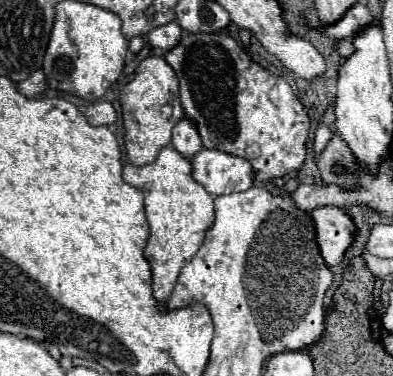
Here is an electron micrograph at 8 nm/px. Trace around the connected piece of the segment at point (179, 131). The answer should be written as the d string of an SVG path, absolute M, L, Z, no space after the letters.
M182 118L176 126L174 126L174 132L172 132L172 146L178 154L186 156L188 160L202 148L202 142L200 142L200 136L196 132L196 126L194 122Z

